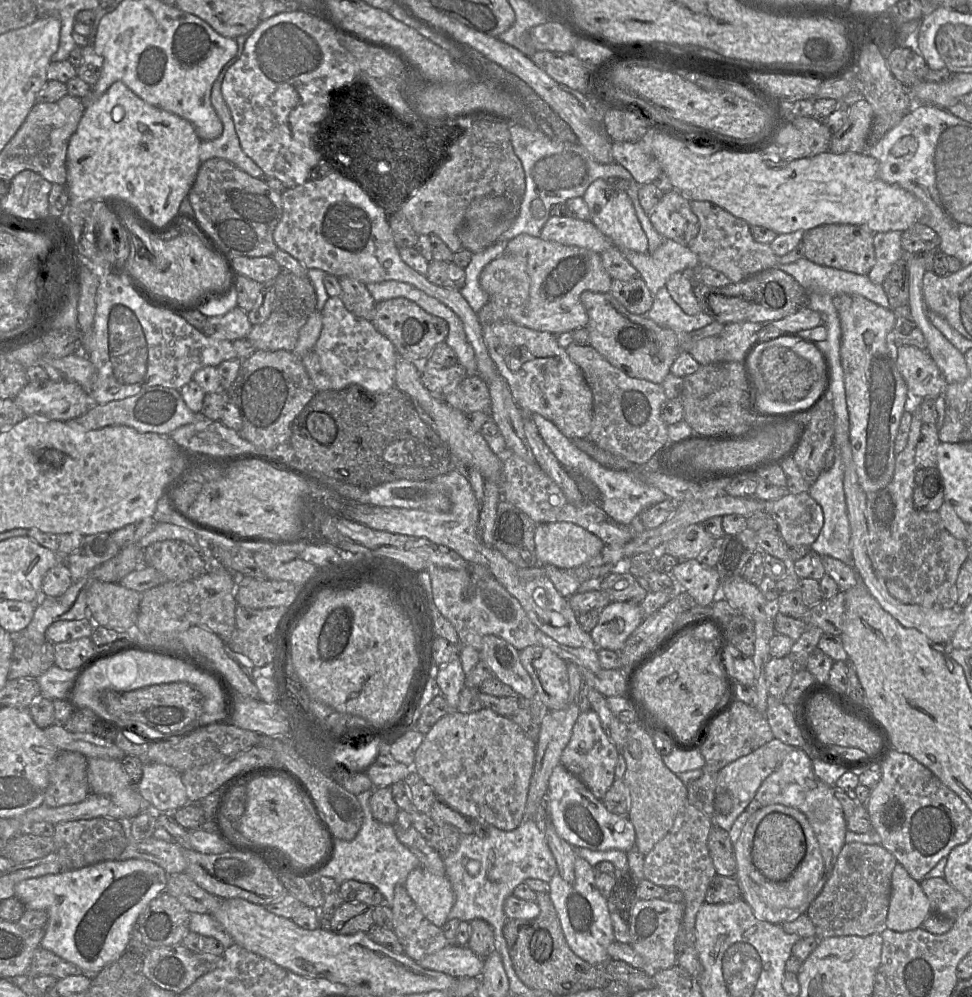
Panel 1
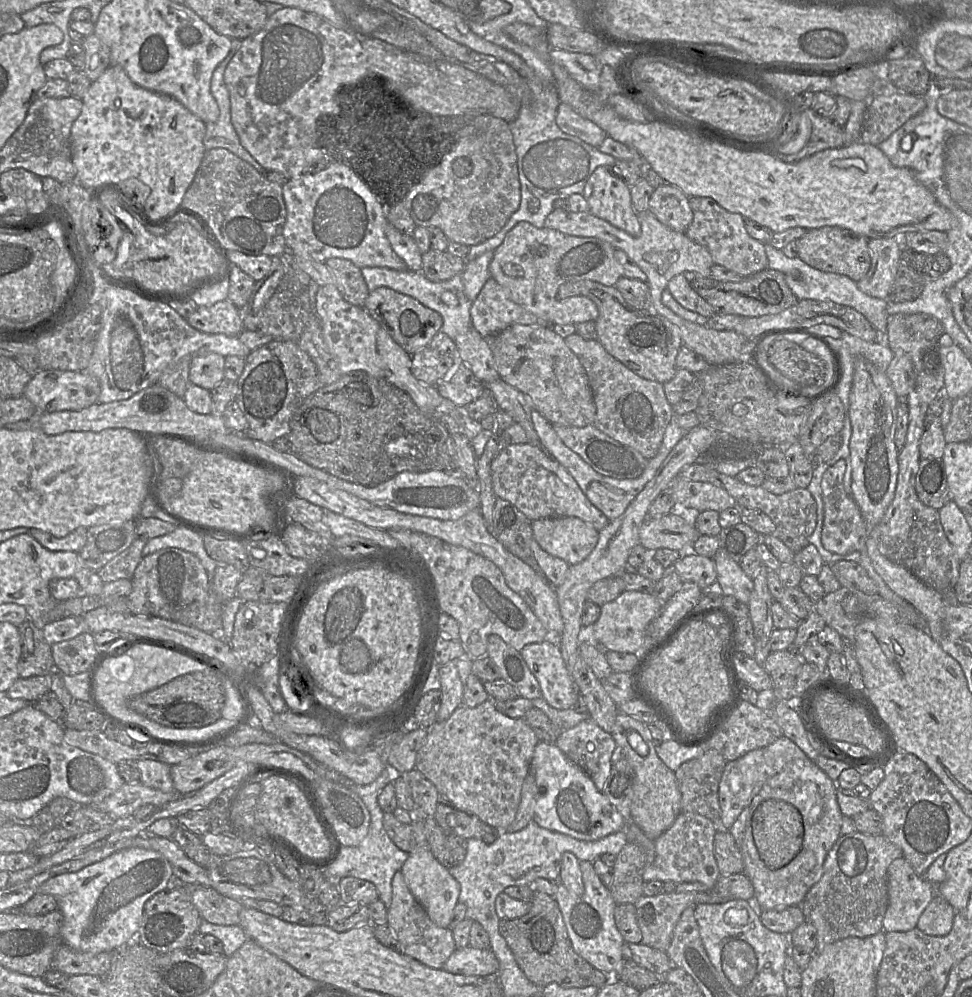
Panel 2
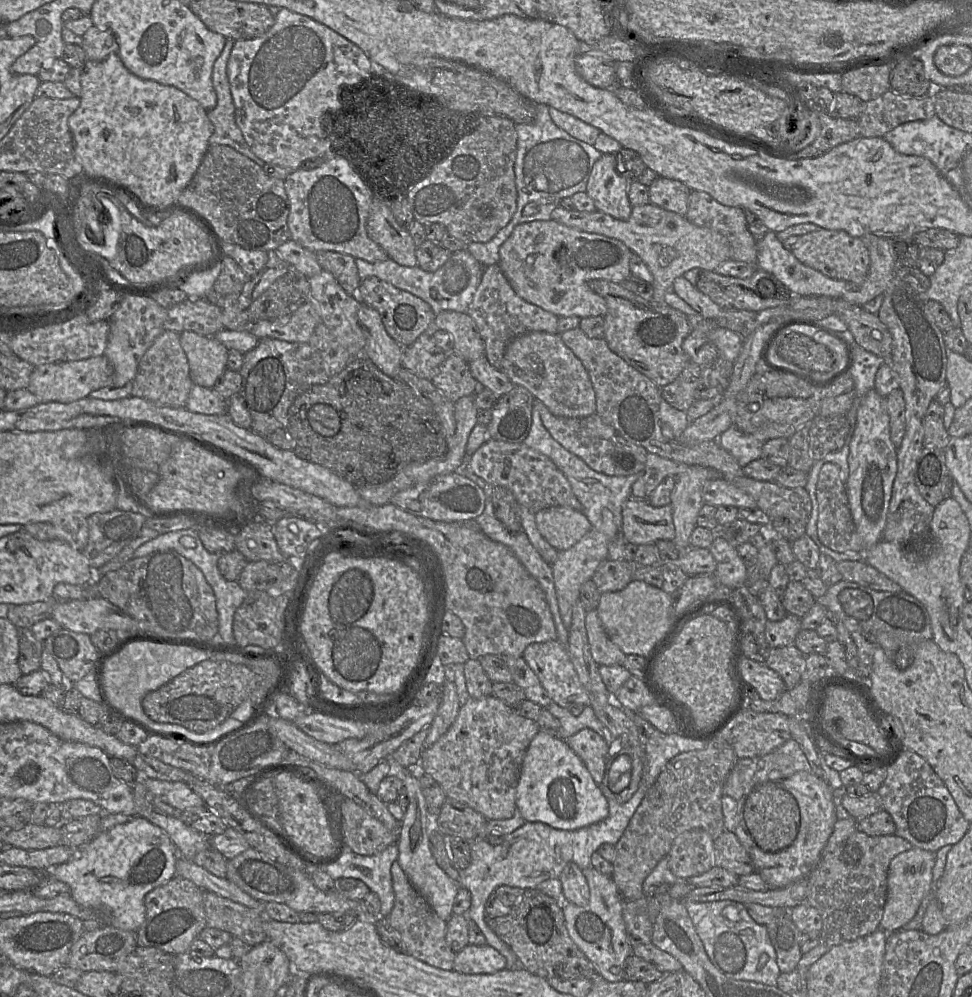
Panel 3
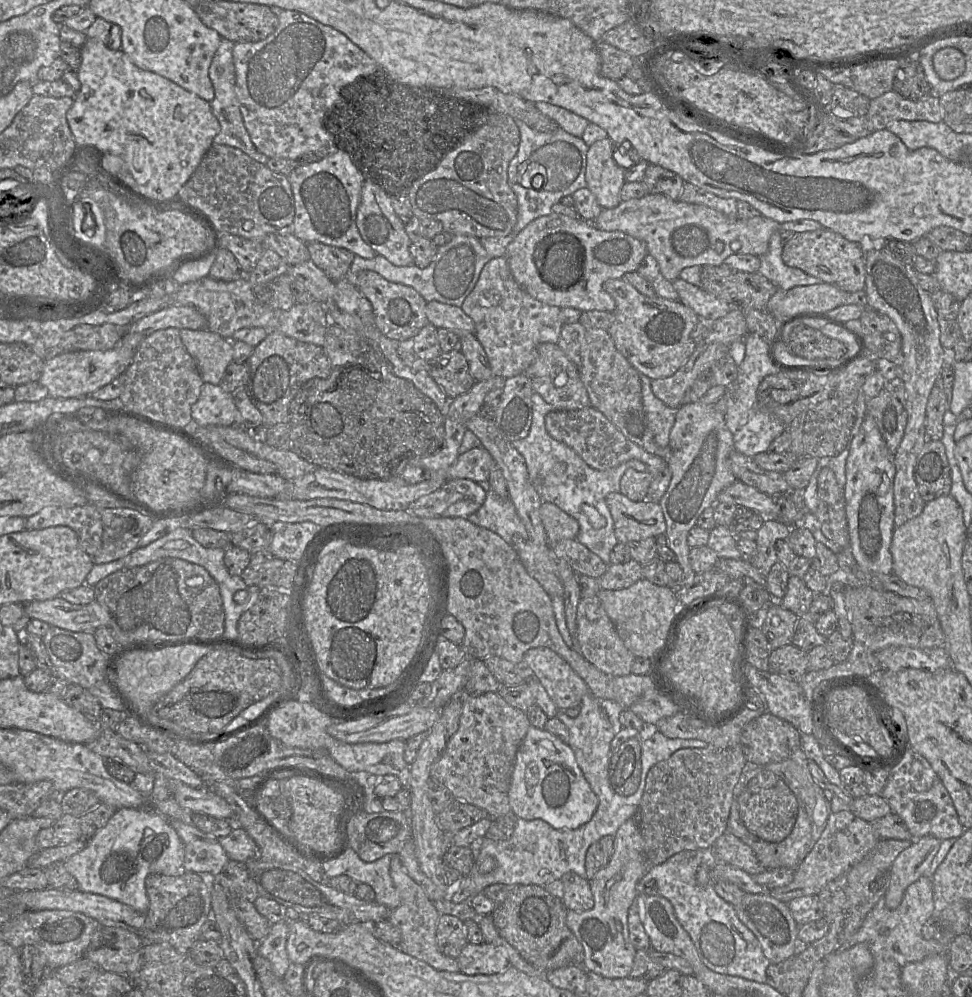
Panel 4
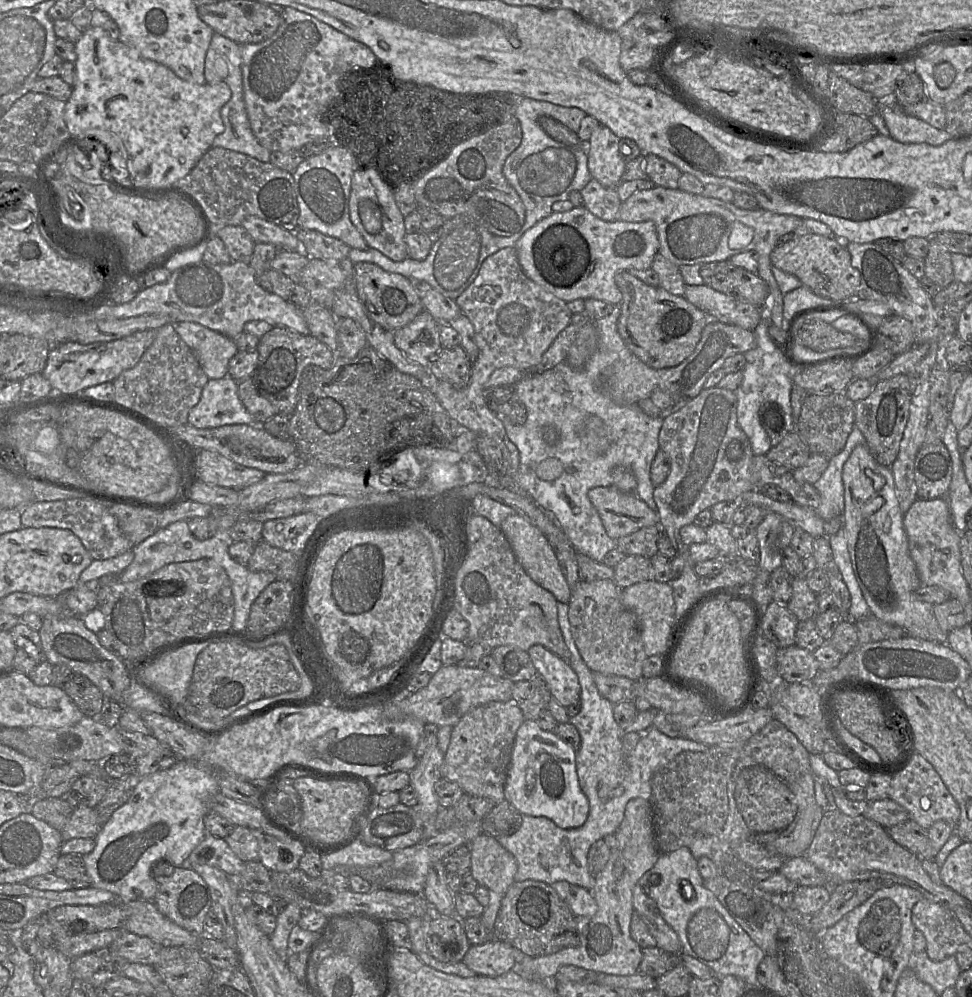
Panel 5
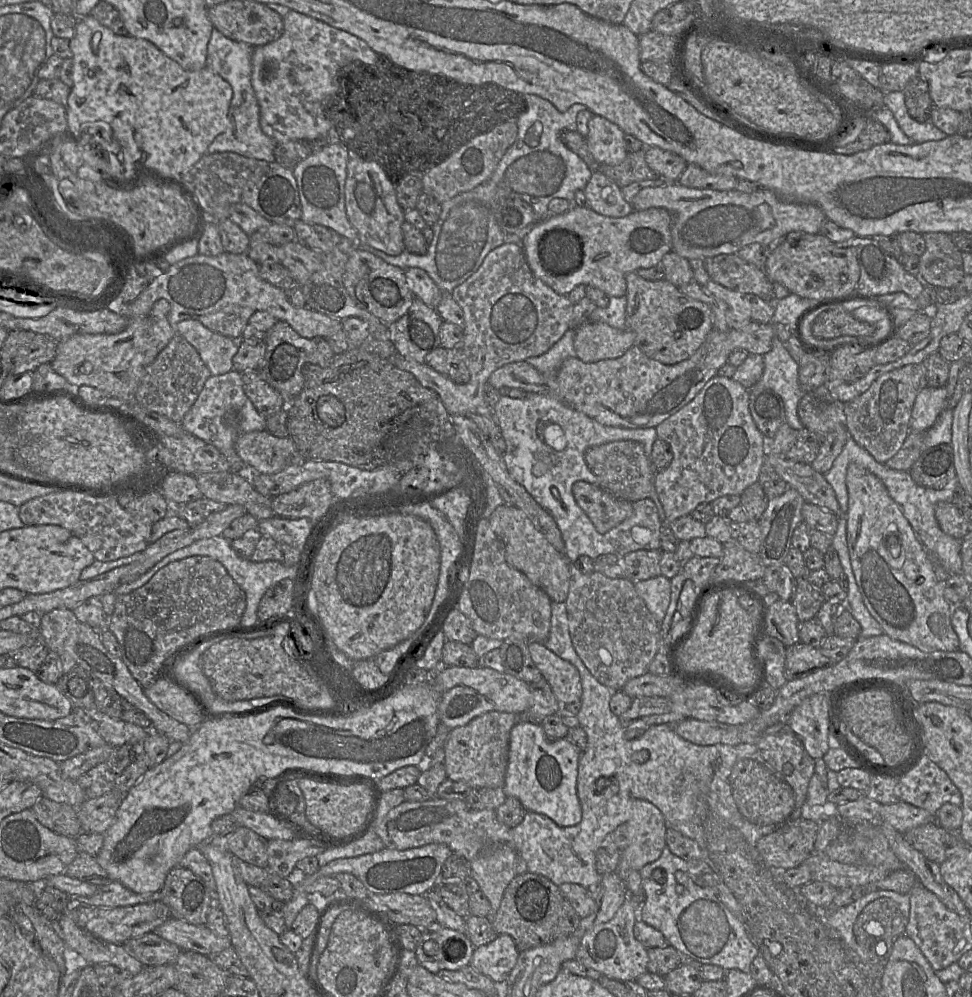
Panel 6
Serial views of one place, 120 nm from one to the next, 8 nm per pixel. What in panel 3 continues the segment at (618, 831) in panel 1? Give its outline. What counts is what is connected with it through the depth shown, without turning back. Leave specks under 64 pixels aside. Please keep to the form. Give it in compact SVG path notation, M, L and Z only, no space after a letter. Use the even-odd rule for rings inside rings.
M539 731L532 739L523 759L517 785L516 807L526 822L543 822L556 829L575 830L598 823L609 814L608 800L583 761L568 746L566 739Z

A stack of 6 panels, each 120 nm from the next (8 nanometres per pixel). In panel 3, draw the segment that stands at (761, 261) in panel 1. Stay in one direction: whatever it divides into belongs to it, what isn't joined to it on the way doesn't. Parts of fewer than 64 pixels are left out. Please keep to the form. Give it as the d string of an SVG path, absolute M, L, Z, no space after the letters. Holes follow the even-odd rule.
M692 190L685 217L722 235L730 247L730 260L757 264L757 241L747 227L743 208L724 206L709 194Z

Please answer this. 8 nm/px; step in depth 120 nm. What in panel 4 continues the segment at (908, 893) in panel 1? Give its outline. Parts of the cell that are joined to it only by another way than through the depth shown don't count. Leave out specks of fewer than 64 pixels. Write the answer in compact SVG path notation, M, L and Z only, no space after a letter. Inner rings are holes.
M924 836L914 839L912 845L896 857L890 871L890 883L884 896L888 909L896 909L908 886L927 873L940 844L941 840L938 838Z

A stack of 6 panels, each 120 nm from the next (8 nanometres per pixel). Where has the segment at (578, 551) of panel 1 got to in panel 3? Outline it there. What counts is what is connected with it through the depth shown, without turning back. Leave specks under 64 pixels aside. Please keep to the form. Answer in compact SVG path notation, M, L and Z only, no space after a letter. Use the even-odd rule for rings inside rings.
M562 506L538 511L535 521L543 538L558 551L571 548L592 528L582 511Z

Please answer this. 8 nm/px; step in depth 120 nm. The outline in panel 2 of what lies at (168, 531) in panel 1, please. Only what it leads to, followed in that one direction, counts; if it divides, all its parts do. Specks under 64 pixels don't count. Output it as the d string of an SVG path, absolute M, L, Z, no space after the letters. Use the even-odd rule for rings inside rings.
M176 527L166 535L148 540L142 550L142 558L164 548L179 548L196 555L207 571L209 583L212 581L218 566L216 560L211 558L204 547L204 536L192 530Z

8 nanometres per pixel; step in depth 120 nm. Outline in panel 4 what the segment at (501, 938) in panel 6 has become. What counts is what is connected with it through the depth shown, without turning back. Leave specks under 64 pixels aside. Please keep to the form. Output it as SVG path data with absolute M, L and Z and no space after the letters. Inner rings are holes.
M468 944L456 958L460 972L466 975L492 975L510 967L506 954L490 944Z

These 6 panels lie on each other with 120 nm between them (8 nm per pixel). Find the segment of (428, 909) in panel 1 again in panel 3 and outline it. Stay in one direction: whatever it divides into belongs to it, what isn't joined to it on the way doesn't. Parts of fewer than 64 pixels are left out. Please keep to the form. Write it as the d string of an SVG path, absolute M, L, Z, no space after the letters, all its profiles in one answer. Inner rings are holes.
M392 755L383 760L387 760L390 766L388 776L398 777L403 782L409 796L409 805L399 825L399 837L397 841L399 855L397 861L416 891L426 900L429 906L442 920L448 921L453 915L453 903L460 886L458 881L451 879L438 866L432 854L430 837L433 818L428 812L426 800L422 793L418 780L418 770L417 768L405 768L393 759Z

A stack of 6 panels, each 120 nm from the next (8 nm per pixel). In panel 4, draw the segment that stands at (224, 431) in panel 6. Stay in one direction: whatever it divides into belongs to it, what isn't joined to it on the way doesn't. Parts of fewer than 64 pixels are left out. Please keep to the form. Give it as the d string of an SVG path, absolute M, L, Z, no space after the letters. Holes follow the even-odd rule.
M204 383L196 403L191 408L192 421L195 426L242 426L242 416L237 409L233 393L225 391L220 385Z

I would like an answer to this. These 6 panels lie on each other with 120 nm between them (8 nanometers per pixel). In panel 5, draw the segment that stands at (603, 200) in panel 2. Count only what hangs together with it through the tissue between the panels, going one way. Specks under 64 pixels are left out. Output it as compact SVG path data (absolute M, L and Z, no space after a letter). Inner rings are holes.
M597 127L586 145L588 170L591 177L605 188L617 188L626 162L619 153L620 138L608 127Z

